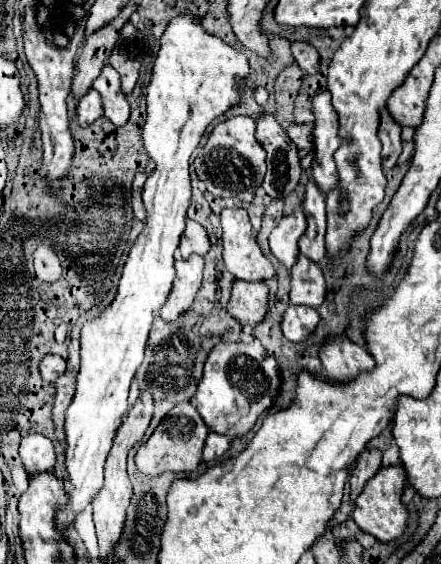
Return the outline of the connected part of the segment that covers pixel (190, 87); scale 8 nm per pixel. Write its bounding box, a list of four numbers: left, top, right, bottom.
[55,16,249,534]

